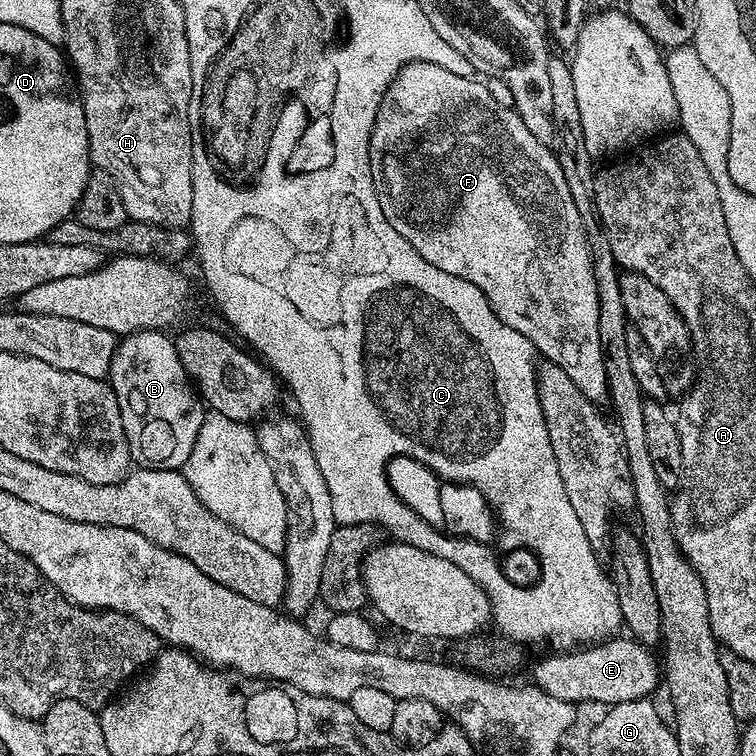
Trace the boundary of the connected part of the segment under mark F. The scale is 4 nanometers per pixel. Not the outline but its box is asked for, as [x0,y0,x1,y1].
[368,60,607,401]

